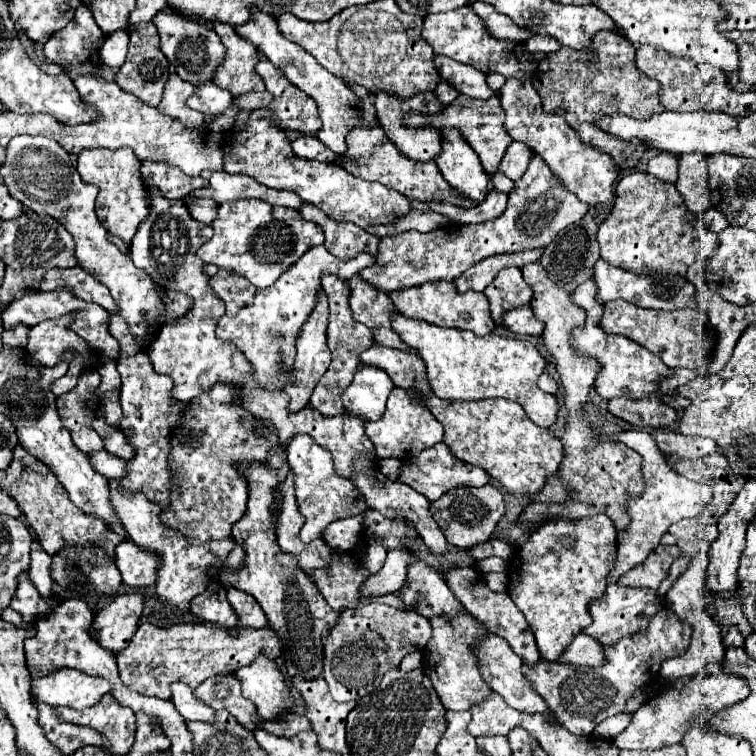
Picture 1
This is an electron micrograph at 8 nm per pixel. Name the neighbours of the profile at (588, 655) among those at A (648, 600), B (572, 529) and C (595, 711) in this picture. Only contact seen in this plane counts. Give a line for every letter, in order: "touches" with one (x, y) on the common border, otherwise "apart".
A: touches (593, 638)
B: touches (567, 645)
C: touches (587, 665)

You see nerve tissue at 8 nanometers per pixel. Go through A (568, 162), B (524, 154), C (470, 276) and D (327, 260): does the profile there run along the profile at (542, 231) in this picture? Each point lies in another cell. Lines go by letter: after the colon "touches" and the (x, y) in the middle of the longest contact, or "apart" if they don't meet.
A: touches (558, 180)
B: touches (526, 168)
C: touches (496, 254)
D: touches (369, 265)

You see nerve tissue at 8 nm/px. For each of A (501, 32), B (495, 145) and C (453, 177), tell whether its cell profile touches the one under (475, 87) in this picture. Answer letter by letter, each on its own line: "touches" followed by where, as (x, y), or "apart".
A: apart
B: touches (477, 98)
C: apart

